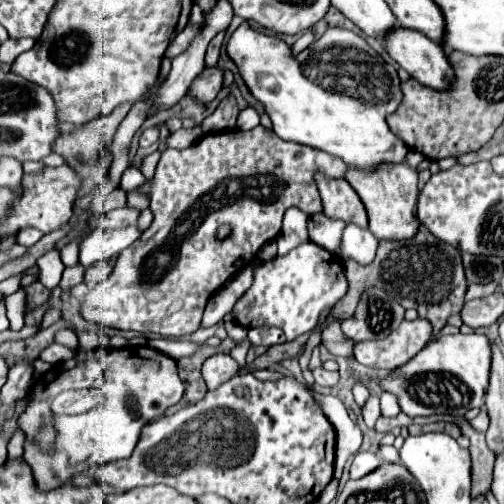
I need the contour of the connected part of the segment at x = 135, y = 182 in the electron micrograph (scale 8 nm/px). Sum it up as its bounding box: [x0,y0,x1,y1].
[120,166,144,192]

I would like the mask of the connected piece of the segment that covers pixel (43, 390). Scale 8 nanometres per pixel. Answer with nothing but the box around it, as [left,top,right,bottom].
[18,328,184,490]

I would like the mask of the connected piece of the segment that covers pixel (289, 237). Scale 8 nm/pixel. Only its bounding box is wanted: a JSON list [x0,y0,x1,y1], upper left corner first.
[276,206,308,254]

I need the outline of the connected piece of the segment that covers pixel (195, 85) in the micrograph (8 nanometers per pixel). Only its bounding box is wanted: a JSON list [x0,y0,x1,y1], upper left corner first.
[190,68,222,104]

